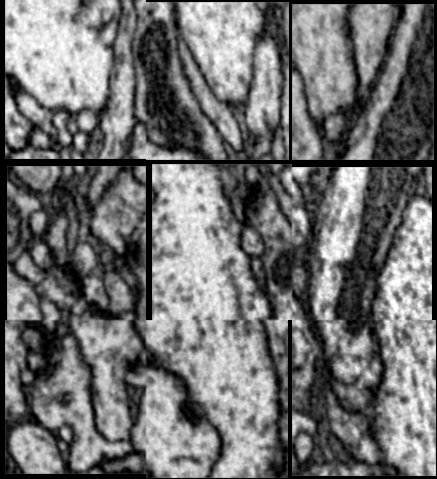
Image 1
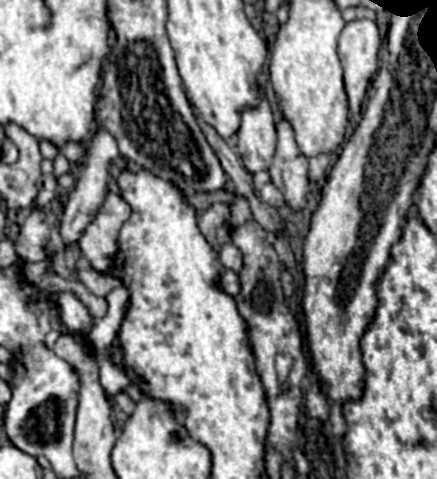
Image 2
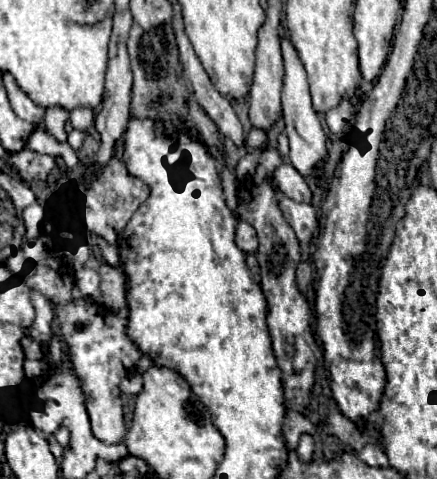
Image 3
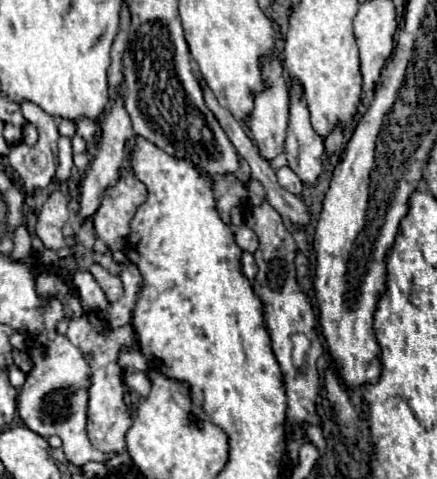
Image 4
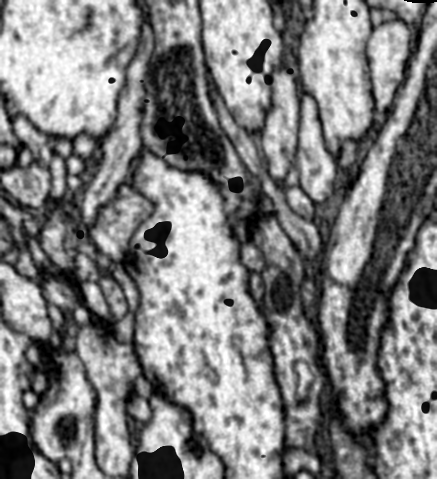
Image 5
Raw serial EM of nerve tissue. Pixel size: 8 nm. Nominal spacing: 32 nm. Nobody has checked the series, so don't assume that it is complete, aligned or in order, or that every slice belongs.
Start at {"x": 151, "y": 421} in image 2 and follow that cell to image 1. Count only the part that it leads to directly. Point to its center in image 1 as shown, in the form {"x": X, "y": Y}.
{"x": 169, "y": 435}

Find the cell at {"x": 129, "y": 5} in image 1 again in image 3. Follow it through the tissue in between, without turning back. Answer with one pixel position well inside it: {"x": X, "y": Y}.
{"x": 111, "y": 122}

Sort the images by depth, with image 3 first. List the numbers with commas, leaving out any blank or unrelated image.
3, 1, 5, 4, 2

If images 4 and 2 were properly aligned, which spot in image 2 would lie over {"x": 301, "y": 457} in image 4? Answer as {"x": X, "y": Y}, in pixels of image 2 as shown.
{"x": 281, "y": 473}

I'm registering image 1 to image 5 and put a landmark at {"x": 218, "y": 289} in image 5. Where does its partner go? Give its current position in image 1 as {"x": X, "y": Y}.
{"x": 221, "y": 275}

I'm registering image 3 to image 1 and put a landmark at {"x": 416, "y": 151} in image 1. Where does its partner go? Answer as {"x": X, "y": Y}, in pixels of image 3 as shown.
{"x": 419, "y": 147}

